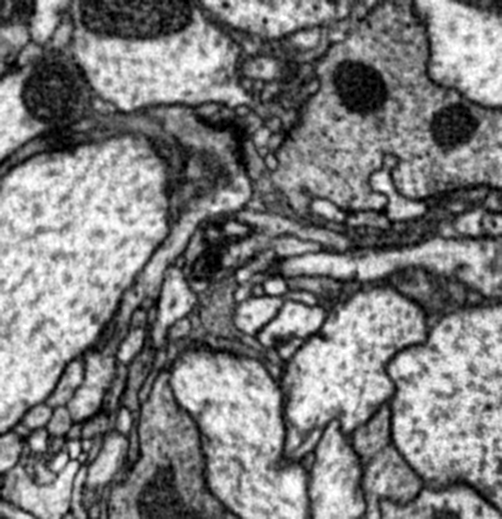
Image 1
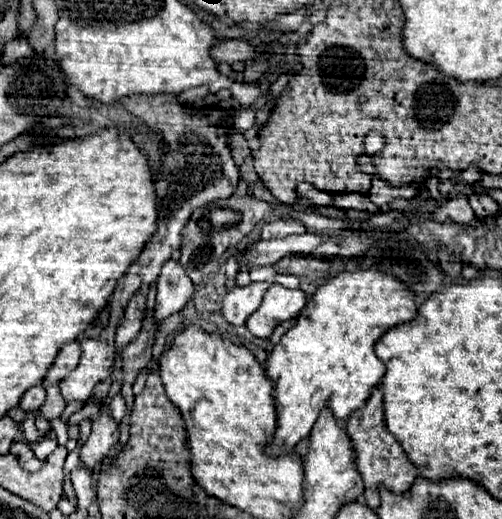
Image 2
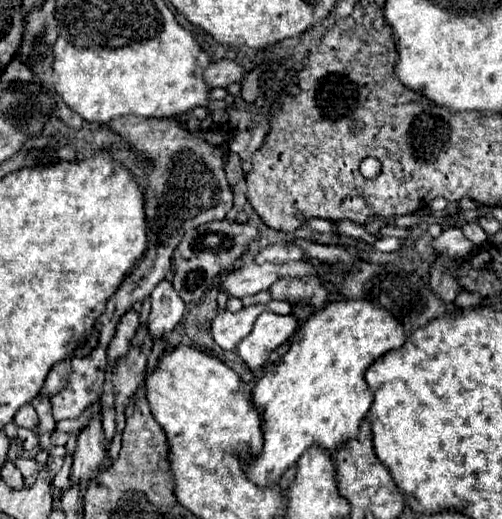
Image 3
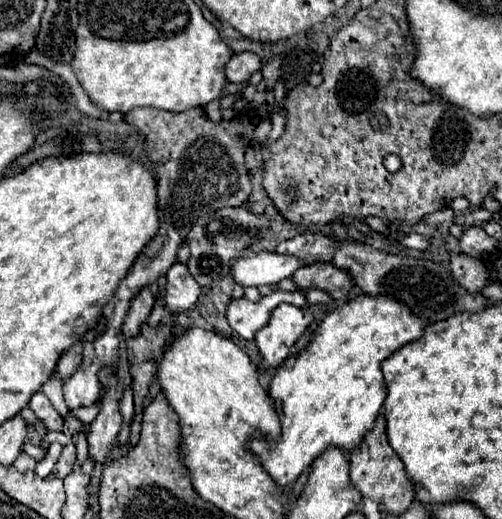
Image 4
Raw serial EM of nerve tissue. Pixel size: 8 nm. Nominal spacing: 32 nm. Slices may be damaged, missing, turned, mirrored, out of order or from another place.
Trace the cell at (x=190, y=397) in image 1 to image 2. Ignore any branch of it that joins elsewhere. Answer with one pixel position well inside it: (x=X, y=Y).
(x=227, y=399)

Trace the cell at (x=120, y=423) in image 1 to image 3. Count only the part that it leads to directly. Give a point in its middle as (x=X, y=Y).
(x=109, y=420)

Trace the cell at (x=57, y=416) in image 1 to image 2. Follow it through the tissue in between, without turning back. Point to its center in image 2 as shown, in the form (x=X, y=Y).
(x=54, y=405)

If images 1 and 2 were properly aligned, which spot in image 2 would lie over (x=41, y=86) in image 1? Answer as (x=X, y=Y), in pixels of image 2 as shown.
(x=25, y=81)

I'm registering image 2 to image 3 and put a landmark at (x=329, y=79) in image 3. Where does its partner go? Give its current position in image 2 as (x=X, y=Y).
(x=332, y=52)

